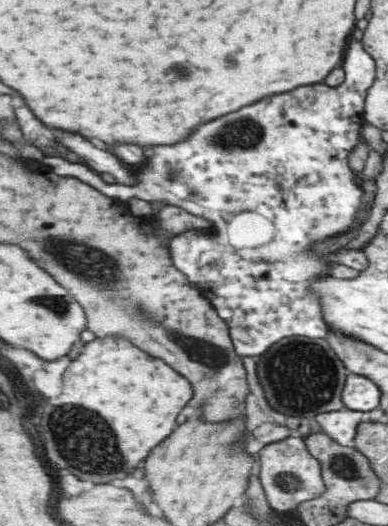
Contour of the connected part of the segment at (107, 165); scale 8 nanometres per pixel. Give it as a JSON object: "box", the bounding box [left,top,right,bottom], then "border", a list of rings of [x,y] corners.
{"box":[61,132,137,184],"border":[[[61,132],[61,142],[67,146],[67,149],[79,154],[83,158],[85,164],[89,164],[89,168],[95,170],[97,173],[108,173],[114,177],[117,183],[137,184],[133,170],[125,168],[123,162],[113,156],[107,150],[95,148],[87,138],[79,136],[79,134],[69,134],[69,132]]]}

